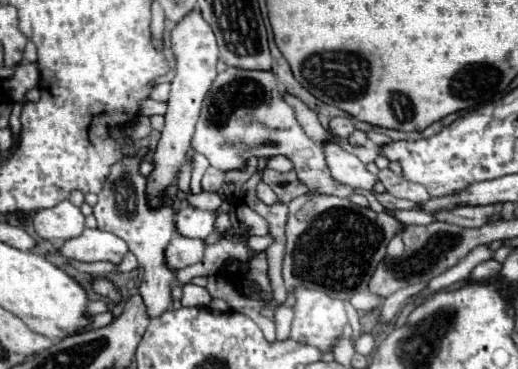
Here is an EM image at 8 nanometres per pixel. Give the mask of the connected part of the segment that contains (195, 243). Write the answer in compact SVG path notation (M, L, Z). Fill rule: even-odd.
M175 235L173 243L169 243L169 251L165 251L165 257L169 259L169 267L175 271L195 265L203 259L207 243L203 239L189 239L183 235Z

